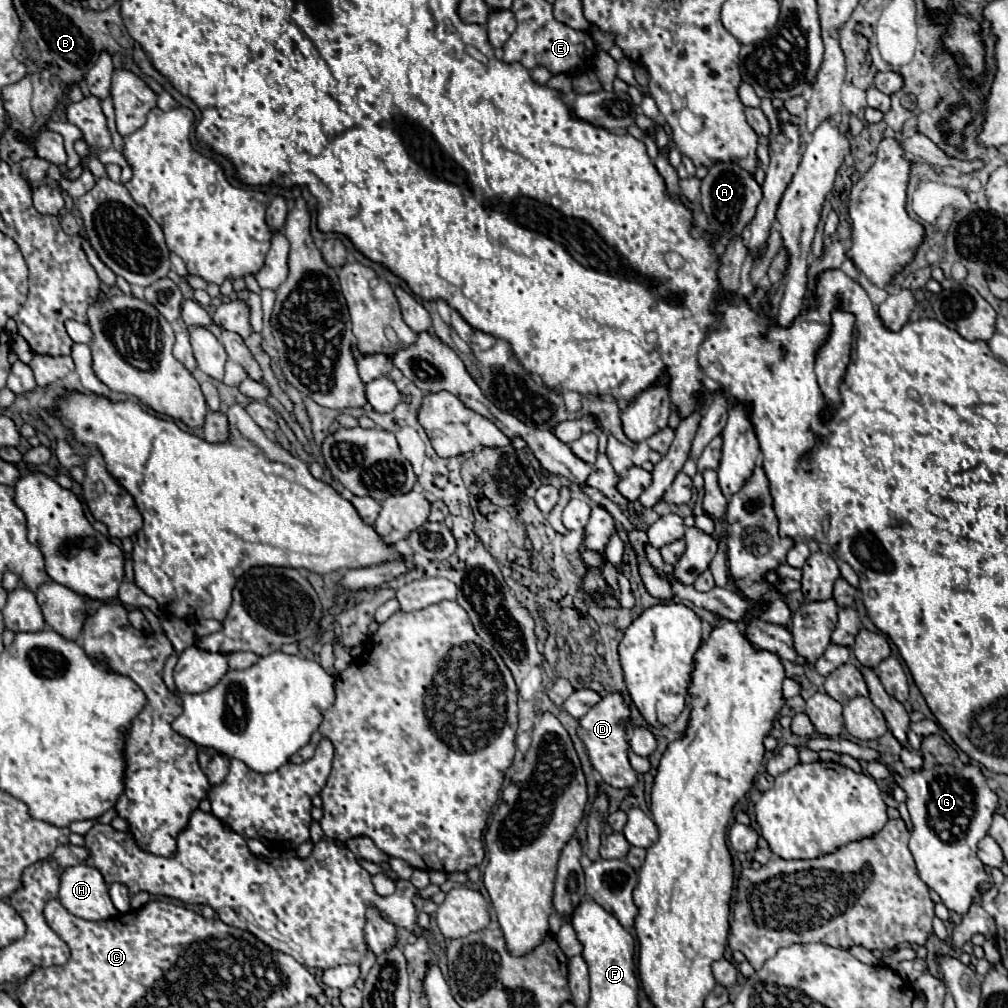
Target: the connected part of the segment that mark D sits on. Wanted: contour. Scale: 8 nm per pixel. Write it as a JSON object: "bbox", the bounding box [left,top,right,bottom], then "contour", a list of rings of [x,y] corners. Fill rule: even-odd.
{"bbox":[577,692,637,788],"contour":[[[613,692],[605,696],[599,706],[593,706],[581,720],[577,728],[577,736],[583,742],[593,768],[601,774],[603,782],[613,786],[613,788],[633,788],[637,784],[637,774],[629,764],[629,744],[625,740],[625,730],[627,730],[627,718],[629,718],[629,708],[623,702],[621,694]]]}

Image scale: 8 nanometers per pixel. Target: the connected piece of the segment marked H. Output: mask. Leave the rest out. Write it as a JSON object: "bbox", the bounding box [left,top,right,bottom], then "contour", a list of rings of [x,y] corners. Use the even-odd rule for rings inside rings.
{"bbox":[59,864,119,920],"contour":[[[87,864],[65,868],[59,886],[59,902],[67,912],[85,920],[109,920],[119,916],[115,906],[111,906],[103,876]]]}

